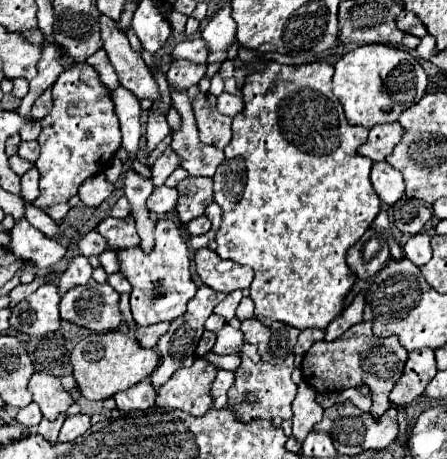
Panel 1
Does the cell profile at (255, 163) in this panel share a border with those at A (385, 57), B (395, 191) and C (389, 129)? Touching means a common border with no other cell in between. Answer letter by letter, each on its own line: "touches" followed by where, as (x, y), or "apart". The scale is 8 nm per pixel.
A: touches (342, 105)
B: touches (372, 186)
C: touches (360, 145)

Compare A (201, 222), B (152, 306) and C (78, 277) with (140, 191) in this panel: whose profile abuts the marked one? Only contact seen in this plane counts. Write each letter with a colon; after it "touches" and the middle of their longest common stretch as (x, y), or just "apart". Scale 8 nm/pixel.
A: apart
B: touches (152, 238)
C: apart

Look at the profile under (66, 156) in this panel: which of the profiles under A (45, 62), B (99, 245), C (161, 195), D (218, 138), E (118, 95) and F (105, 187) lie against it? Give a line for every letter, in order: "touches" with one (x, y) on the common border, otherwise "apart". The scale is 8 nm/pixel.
A: touches (57, 78)
B: apart
C: apart
D: apart
E: touches (117, 117)
F: touches (86, 179)

